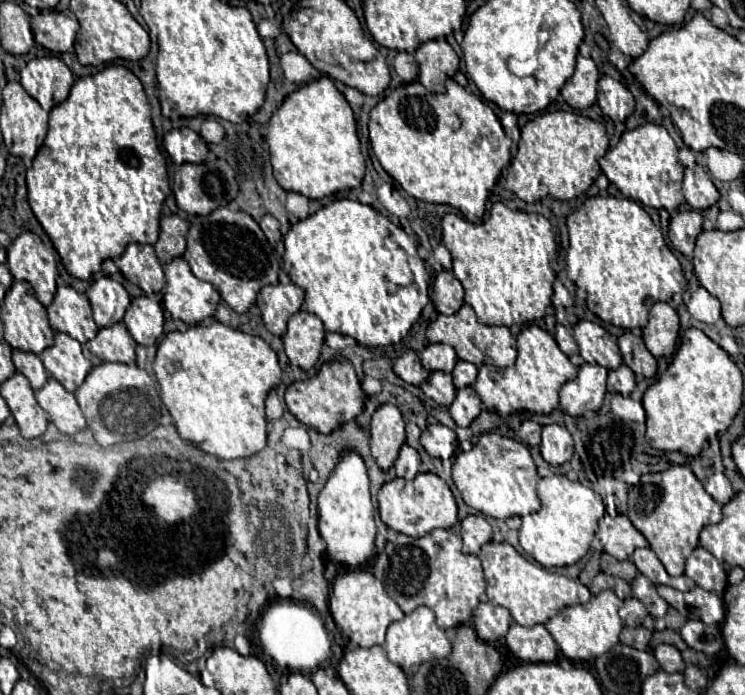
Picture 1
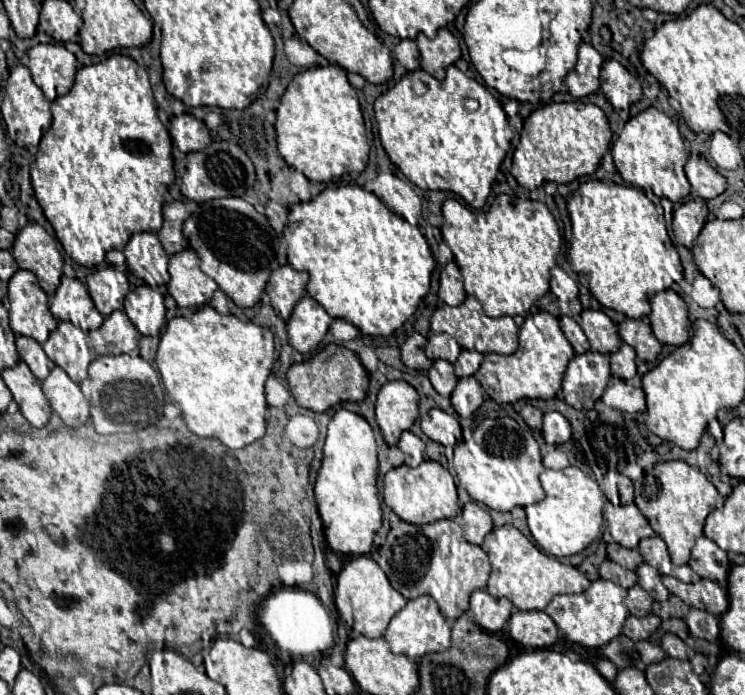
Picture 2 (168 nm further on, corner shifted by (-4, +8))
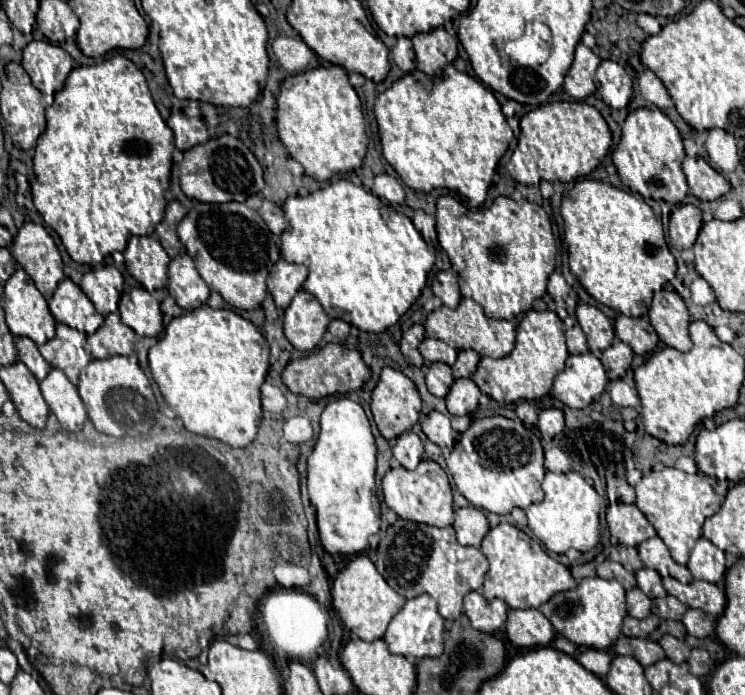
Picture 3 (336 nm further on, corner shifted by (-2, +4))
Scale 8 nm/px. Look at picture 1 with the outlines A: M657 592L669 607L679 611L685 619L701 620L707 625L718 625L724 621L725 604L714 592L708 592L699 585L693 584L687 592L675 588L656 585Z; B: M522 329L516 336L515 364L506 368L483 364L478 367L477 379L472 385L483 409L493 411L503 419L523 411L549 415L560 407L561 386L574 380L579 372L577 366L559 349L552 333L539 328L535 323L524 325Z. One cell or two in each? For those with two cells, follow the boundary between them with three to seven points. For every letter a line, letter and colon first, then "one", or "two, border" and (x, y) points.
A: one
B: one

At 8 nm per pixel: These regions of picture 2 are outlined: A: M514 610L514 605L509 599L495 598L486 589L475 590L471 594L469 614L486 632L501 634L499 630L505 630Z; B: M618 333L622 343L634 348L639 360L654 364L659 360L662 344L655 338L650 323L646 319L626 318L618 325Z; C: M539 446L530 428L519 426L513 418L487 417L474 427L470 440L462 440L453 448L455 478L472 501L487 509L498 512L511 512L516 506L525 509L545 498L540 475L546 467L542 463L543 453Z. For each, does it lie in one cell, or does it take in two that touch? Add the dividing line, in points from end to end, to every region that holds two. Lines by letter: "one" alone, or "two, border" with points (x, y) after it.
A: one
B: one
C: one

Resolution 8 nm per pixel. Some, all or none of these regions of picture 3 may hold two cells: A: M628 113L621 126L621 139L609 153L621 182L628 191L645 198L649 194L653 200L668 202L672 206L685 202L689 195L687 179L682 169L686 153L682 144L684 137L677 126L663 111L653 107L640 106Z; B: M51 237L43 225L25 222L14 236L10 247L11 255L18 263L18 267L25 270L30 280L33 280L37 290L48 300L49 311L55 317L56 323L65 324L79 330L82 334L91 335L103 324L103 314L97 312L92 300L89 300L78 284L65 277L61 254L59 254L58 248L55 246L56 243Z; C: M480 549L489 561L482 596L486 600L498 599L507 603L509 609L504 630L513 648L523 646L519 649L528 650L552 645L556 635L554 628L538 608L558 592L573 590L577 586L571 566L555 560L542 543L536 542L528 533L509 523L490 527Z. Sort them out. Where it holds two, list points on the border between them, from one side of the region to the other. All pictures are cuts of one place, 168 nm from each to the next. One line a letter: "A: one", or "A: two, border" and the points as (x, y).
A: one
B: two, border (66, 277), (56, 286), (49, 301)
C: two, border (509, 608), (523, 608), (537, 608)

